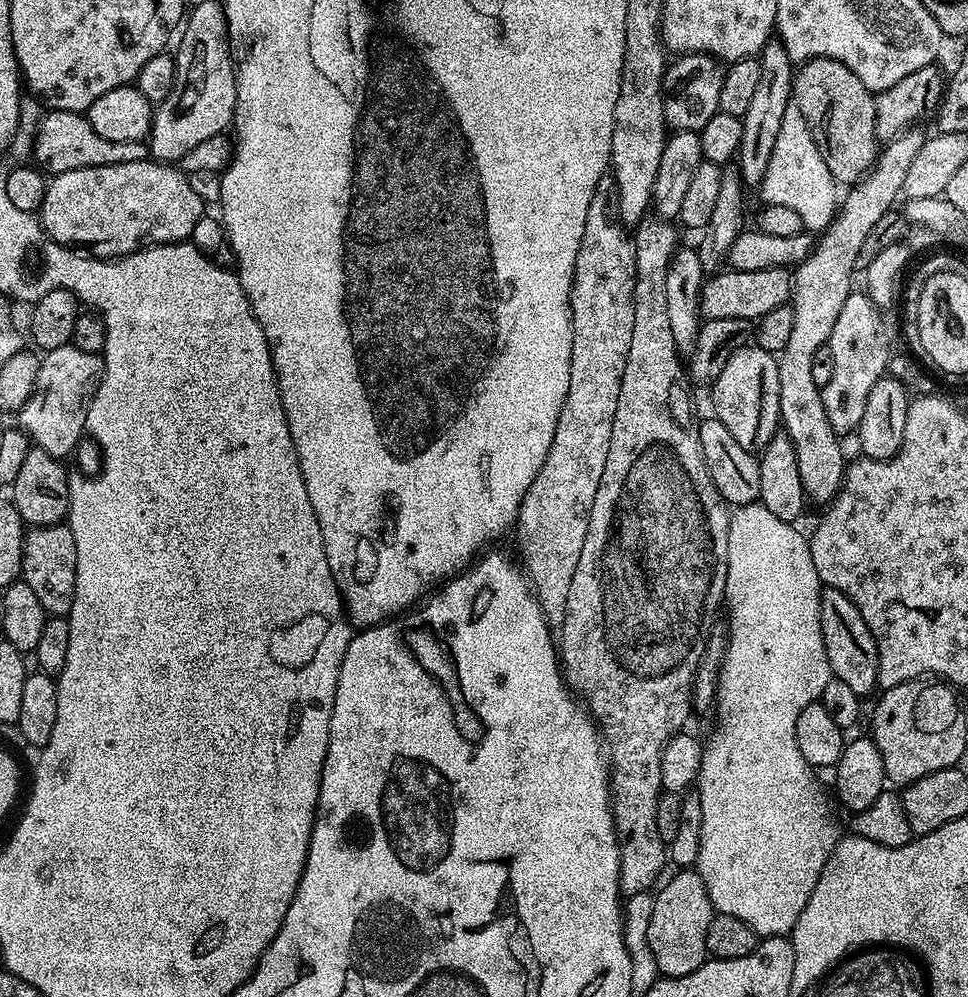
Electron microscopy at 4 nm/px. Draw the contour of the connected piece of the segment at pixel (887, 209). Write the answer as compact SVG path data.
M909 130L896 136L883 145L882 151L877 155L876 164L871 172L860 181L847 189L848 197L841 199L838 204L836 217L832 219L830 227L824 229L818 243L813 247L812 253L794 269L792 281L792 298L790 306L794 310L794 327L786 346L778 353L776 365L778 366L778 398L780 399L780 423L782 432L793 443L794 453L797 454L798 471L801 474L804 495L821 506L827 506L836 499L840 486L844 482L844 448L840 445L841 437L830 426L830 418L826 418L826 406L822 406L820 388L814 382L814 354L825 347L834 330L834 322L838 322L838 313L846 303L846 298L854 291L852 284L852 271L858 268L856 259L862 250L862 242L866 242L866 234L874 230L876 223L885 219L893 211L892 203L901 199L906 182L906 173L918 158L918 150L922 150L926 139L925 133Z

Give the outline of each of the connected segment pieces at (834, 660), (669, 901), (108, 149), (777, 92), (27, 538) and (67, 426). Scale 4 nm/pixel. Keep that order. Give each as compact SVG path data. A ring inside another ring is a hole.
M824 586L820 590L818 614L822 622L822 642L826 646L826 658L833 677L846 682L854 694L868 698L878 688L878 650L874 634L870 634L870 626L866 626L866 618L862 618L862 610L858 610L842 590Z
M676 870L666 880L659 885L660 893L653 895L648 934L650 950L661 977L694 974L694 970L709 959L706 930L710 930L714 909L706 894L706 882L702 882L695 870Z
M48 110L41 115L40 123L34 129L31 155L48 171L48 174L65 172L66 170L82 170L90 166L114 166L122 162L138 162L149 159L147 143L110 142L110 138L102 138L94 126L90 126L87 115L79 112L57 112Z
M773 38L759 52L758 59L762 78L750 102L746 114L742 117L742 142L738 153L738 171L745 185L758 186L770 166L770 154L774 154L774 142L778 142L778 129L782 127L782 118L786 115L786 106L792 100L792 78L794 62L786 54L779 39Z
M67 523L41 524L25 531L20 574L49 616L67 617L70 606L74 606L77 566L78 550L74 547L74 534Z
M73 344L44 352L36 370L30 398L20 407L19 427L35 447L57 458L71 457L86 432L86 414L104 373L104 361L97 353L78 350Z

